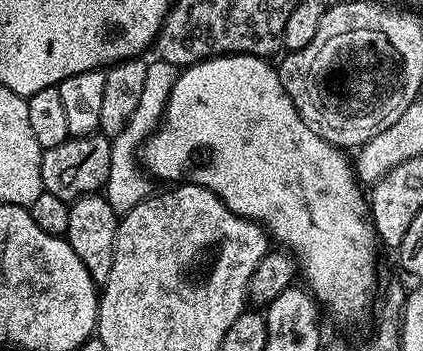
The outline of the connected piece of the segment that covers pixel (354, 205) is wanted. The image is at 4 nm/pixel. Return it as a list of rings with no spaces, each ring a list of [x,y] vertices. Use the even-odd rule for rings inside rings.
[[[216,55],[214,59],[202,59],[200,63],[182,68],[173,85],[173,91],[169,93],[163,121],[159,124],[159,128],[148,137],[141,151],[146,160],[147,158],[151,159],[152,169],[161,178],[175,179],[171,181],[183,180],[195,184],[196,187],[209,189],[230,211],[237,213],[243,219],[252,219],[258,223],[264,231],[269,233],[274,242],[275,239],[279,242],[276,244],[282,245],[295,256],[296,264],[301,268],[302,282],[307,290],[314,295],[315,302],[325,308],[326,314],[328,311],[333,318],[340,319],[343,323],[351,323],[367,309],[369,311],[377,299],[377,291],[375,295],[375,258],[378,257],[379,251],[381,252],[381,244],[375,234],[375,227],[371,224],[369,199],[356,176],[349,155],[347,159],[346,150],[325,141],[303,120],[301,113],[293,105],[289,93],[285,93],[285,85],[281,85],[278,70],[272,64],[270,67],[267,63],[270,62],[266,58],[257,55]]]

